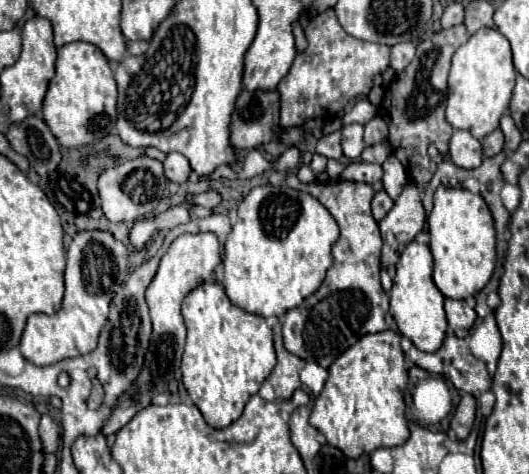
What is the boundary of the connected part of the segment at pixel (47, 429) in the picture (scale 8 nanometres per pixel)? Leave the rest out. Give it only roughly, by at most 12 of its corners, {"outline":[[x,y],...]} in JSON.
{"outline":[[41,415],[39,435],[43,451],[55,453],[59,425]]}

